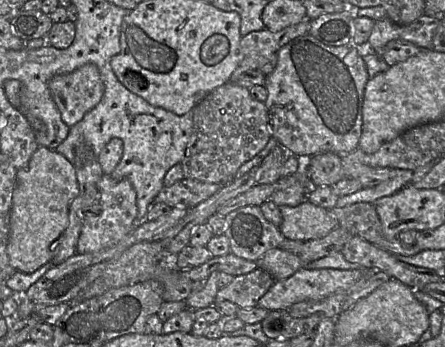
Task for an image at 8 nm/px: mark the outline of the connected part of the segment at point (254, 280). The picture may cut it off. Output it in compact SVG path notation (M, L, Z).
M258 267L247 274L235 276L228 285L219 288L215 303L230 301L239 308L256 307L274 282L275 279L268 272Z

